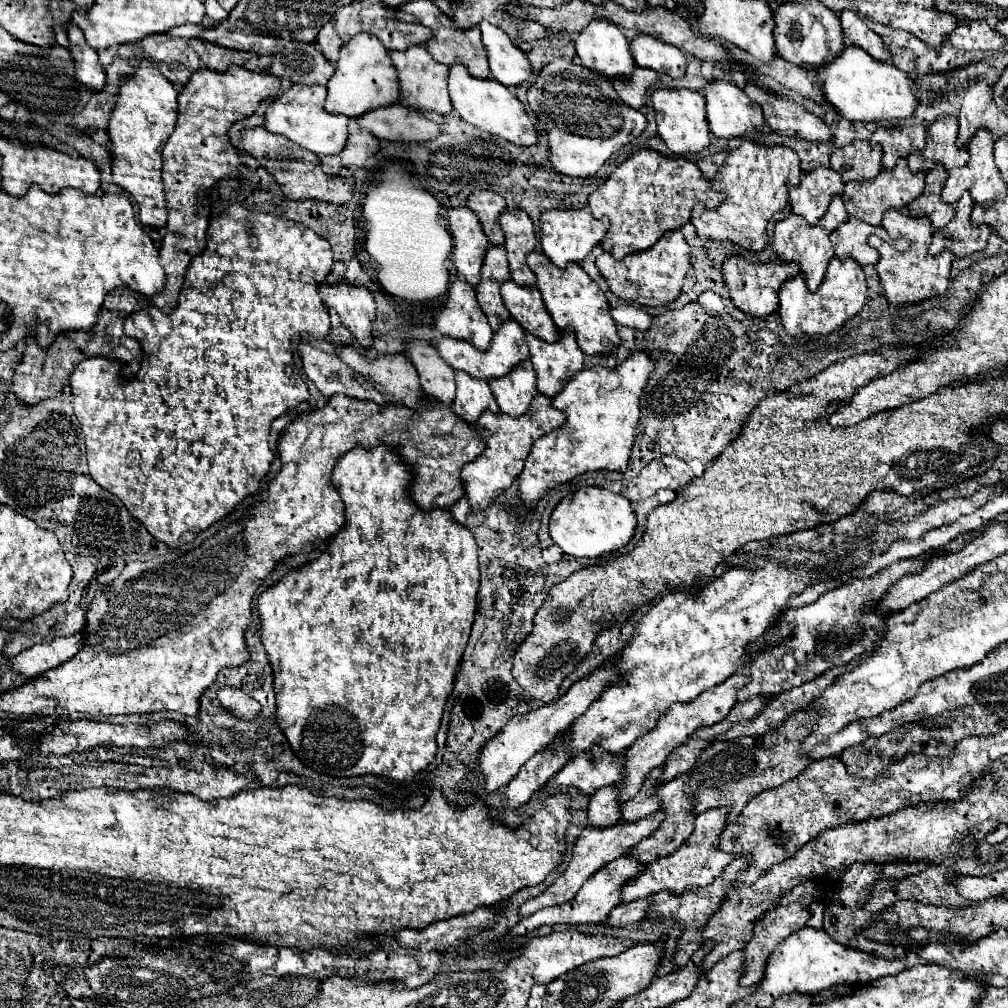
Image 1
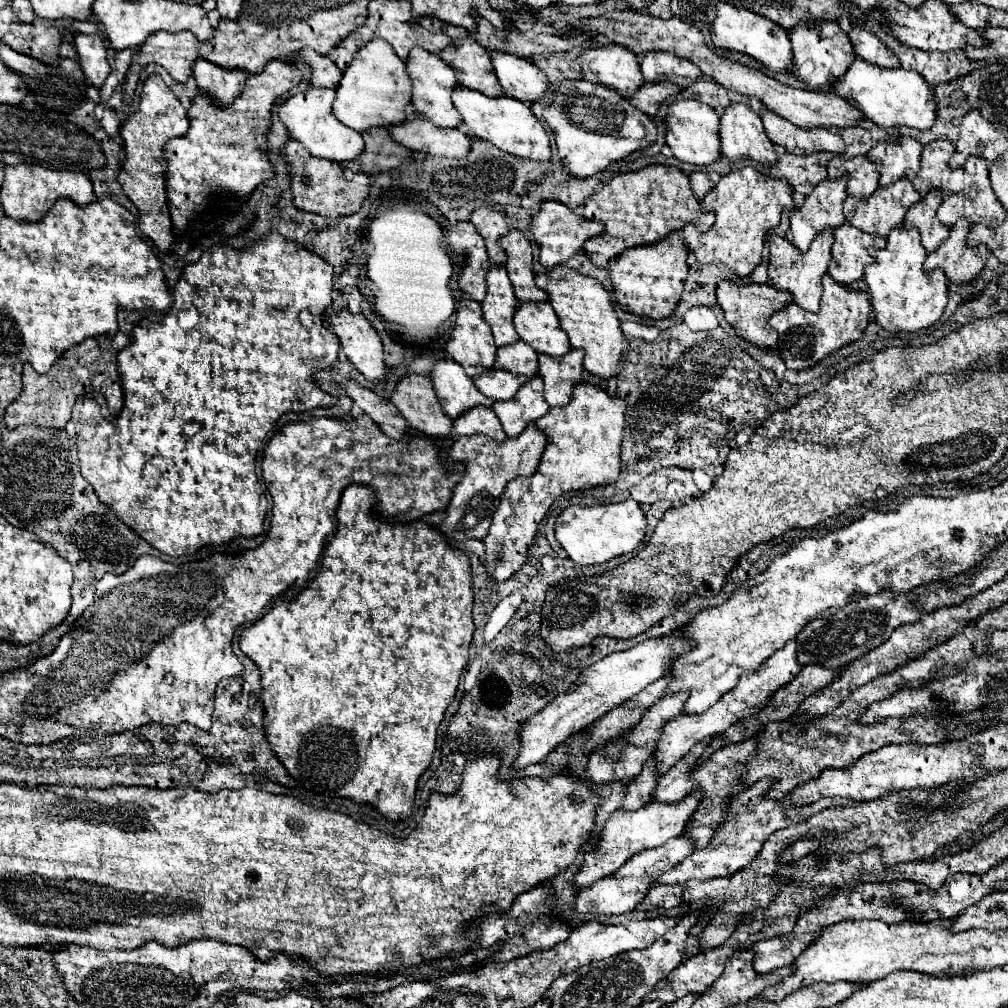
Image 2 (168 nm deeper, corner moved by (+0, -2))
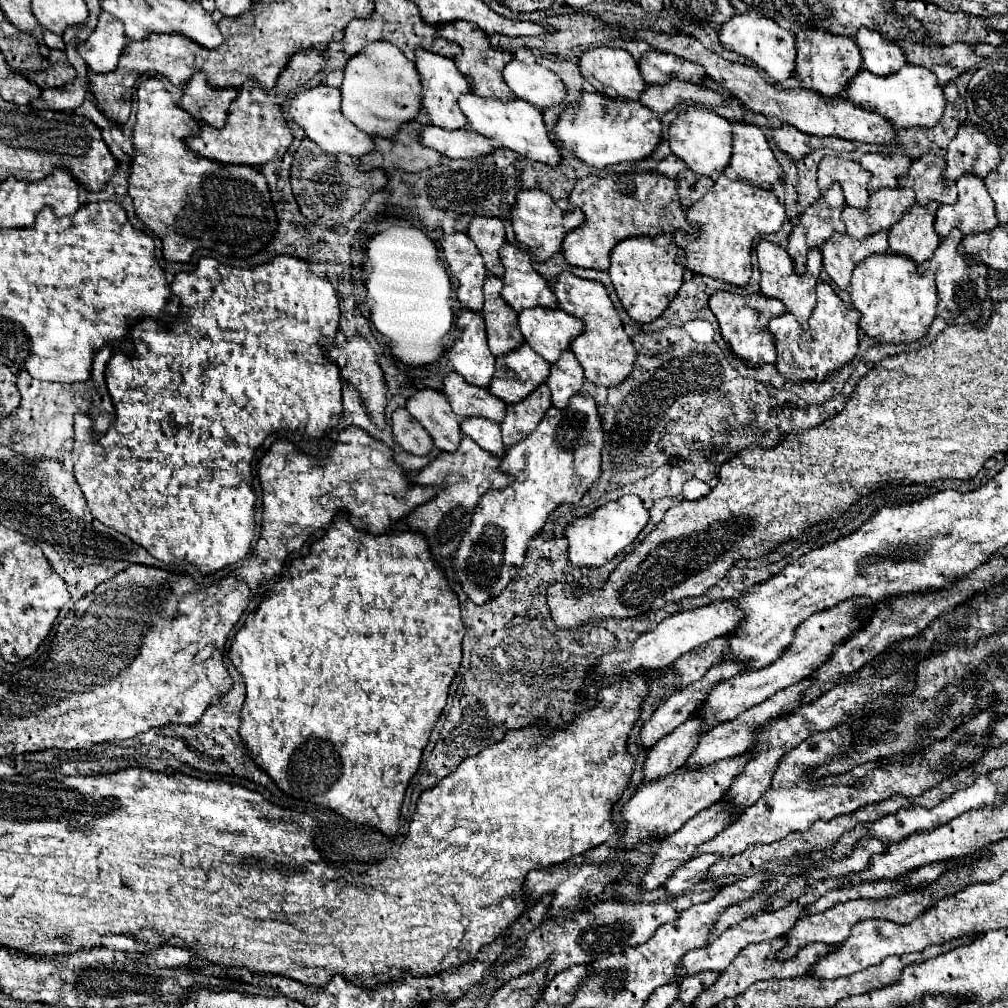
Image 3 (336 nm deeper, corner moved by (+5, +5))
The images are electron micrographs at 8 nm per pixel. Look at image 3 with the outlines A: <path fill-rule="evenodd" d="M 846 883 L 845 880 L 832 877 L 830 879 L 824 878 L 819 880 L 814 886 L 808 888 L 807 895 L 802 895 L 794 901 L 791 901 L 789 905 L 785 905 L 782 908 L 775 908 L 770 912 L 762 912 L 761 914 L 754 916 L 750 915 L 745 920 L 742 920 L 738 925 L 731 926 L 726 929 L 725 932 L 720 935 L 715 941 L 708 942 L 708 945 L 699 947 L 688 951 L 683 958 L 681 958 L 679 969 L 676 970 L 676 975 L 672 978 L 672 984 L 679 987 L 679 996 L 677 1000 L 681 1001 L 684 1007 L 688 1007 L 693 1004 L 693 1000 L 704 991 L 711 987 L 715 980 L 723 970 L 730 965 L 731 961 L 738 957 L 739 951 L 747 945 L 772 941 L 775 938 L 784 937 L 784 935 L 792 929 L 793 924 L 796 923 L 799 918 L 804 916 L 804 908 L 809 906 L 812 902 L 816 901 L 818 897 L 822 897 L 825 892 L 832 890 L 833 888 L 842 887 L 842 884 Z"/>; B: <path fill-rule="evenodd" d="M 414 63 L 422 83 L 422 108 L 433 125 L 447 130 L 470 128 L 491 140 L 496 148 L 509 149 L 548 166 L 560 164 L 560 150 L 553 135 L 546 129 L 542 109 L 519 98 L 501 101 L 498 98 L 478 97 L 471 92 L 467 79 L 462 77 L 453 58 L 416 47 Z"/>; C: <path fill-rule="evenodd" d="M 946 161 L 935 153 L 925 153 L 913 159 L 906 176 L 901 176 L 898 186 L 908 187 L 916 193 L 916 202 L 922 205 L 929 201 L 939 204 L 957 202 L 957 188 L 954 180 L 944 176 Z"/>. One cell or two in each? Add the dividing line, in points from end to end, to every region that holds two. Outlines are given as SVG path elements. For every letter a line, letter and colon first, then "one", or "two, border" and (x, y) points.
A: two, border (719, 974), (715, 971), (697, 972), (693, 975), (685, 976), (677, 985)
B: two, border (470, 92), (464, 92), (456, 100), (457, 106), (465, 117), (468, 127)
C: one

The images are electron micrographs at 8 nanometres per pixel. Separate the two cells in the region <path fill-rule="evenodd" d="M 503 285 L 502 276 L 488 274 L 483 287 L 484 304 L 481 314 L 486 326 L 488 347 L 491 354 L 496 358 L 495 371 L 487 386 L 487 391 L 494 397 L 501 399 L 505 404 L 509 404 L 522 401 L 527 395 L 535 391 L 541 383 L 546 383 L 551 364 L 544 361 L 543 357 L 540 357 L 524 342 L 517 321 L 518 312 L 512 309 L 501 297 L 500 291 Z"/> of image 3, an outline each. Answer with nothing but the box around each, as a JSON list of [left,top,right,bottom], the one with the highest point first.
[[482,274,524,358],[487,342,550,404]]

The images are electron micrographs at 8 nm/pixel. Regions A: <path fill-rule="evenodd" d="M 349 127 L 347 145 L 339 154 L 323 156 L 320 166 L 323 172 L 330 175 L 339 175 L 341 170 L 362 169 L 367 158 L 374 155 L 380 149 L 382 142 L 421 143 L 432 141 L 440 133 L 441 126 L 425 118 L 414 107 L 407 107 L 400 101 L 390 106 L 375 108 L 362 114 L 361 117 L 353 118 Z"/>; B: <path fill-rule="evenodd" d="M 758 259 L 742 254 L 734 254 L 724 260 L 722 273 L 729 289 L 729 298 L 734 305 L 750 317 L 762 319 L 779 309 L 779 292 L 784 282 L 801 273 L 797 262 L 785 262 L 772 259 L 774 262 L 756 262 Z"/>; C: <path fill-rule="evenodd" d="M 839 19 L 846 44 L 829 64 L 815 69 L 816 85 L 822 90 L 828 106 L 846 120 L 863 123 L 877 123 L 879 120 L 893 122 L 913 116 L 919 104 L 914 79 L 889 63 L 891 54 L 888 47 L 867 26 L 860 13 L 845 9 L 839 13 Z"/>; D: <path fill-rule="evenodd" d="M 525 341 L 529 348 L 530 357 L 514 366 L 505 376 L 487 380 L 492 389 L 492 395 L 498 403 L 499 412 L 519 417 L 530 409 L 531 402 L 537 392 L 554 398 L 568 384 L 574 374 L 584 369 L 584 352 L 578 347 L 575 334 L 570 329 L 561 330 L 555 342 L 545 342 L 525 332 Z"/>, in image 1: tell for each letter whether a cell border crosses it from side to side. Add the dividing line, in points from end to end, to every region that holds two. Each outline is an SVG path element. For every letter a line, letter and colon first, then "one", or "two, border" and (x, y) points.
A: two, border (352, 124), (364, 127), (381, 142)
B: one
C: two, border (846, 44), (858, 45), (873, 57), (888, 61)
D: two, border (529, 358), (535, 374), (536, 389), (538, 391)

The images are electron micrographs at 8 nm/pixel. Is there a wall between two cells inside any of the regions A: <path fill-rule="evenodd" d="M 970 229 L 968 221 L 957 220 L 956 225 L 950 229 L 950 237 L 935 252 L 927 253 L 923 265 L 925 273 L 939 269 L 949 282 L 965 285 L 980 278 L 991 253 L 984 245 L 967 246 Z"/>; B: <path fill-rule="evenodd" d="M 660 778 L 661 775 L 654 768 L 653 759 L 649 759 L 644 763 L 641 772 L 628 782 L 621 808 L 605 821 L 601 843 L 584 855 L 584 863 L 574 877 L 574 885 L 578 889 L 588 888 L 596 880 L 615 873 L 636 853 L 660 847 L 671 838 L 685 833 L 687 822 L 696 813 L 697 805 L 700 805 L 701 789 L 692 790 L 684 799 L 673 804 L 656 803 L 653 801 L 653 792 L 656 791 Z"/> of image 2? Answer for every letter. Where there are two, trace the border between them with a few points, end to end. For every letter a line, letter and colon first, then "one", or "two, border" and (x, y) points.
A: one
B: two, border (653, 801), (645, 803), (635, 810), (624, 810), (621, 806)

